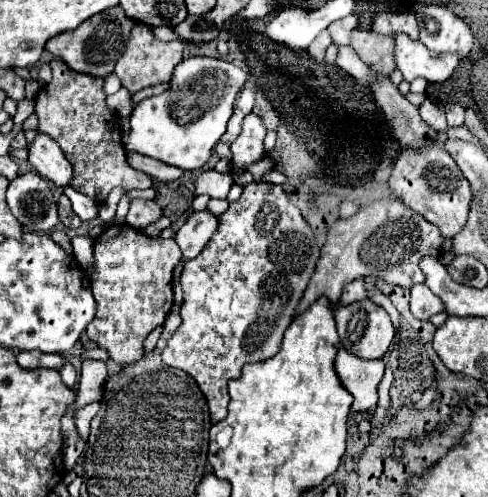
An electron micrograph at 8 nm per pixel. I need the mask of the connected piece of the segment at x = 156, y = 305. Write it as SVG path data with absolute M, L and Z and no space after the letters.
M120 223L106 227L94 239L94 269L90 287L98 303L94 321L86 327L88 339L106 349L110 359L122 367L144 357L144 339L164 323L172 307L172 273L180 261L174 239L152 239L146 233Z

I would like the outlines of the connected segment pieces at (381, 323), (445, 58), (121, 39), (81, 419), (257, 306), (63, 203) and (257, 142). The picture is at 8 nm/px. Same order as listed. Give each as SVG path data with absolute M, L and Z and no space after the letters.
M364 299L350 305L338 305L334 311L340 343L346 351L362 357L362 359L382 359L384 353L390 347L390 341L394 337L394 327L388 317L388 313L376 305L372 299Z
M402 33L396 35L396 61L406 81L422 77L430 83L444 83L458 67L456 55L436 55Z
M120 5L110 7L94 15L94 19L88 19L86 23L82 23L78 29L62 31L62 35L56 35L54 39L50 39L46 43L46 51L52 57L60 57L70 69L78 73L86 73L92 77L106 77L108 73L114 71L114 65L124 51L124 45L132 27L134 27L134 21L124 15L124 9Z
M90 403L90 405L82 407L80 411L76 411L76 417L74 417L74 419L76 419L76 429L78 429L80 437L88 439L90 421L92 421L92 417L98 413L98 409L100 409L100 403Z
M256 181L244 185L242 195L216 219L218 229L214 231L212 239L206 243L200 255L188 261L182 269L182 325L162 351L162 361L168 367L182 369L196 379L210 405L212 423L218 423L228 415L228 381L238 379L244 365L266 361L278 353L282 335L292 323L294 311L314 273L316 261L320 259L320 247L310 225L304 221L298 207L290 203L282 185Z
M60 195L60 201L58 201L58 213L60 213L60 221L70 227L70 229L76 229L80 227L80 217L72 211L72 205L70 205L70 199L66 195Z
M248 113L242 121L242 131L230 145L234 157L232 157L232 167L234 171L242 169L248 163L264 159L264 137L266 129L262 125L262 119L256 117L254 113Z

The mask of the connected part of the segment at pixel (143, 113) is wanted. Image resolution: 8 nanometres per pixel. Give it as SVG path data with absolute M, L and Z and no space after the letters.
M212 57L184 59L174 75L172 87L156 97L140 101L130 115L130 135L124 139L126 151L136 151L180 169L200 169L212 157L214 145L226 133L234 99L244 87L248 73L228 61Z

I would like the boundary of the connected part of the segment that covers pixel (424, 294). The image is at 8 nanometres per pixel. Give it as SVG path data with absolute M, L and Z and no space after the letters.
M416 285L410 293L412 293L410 309L414 317L430 319L434 313L444 311L444 303L440 301L440 297L436 297L426 285Z

